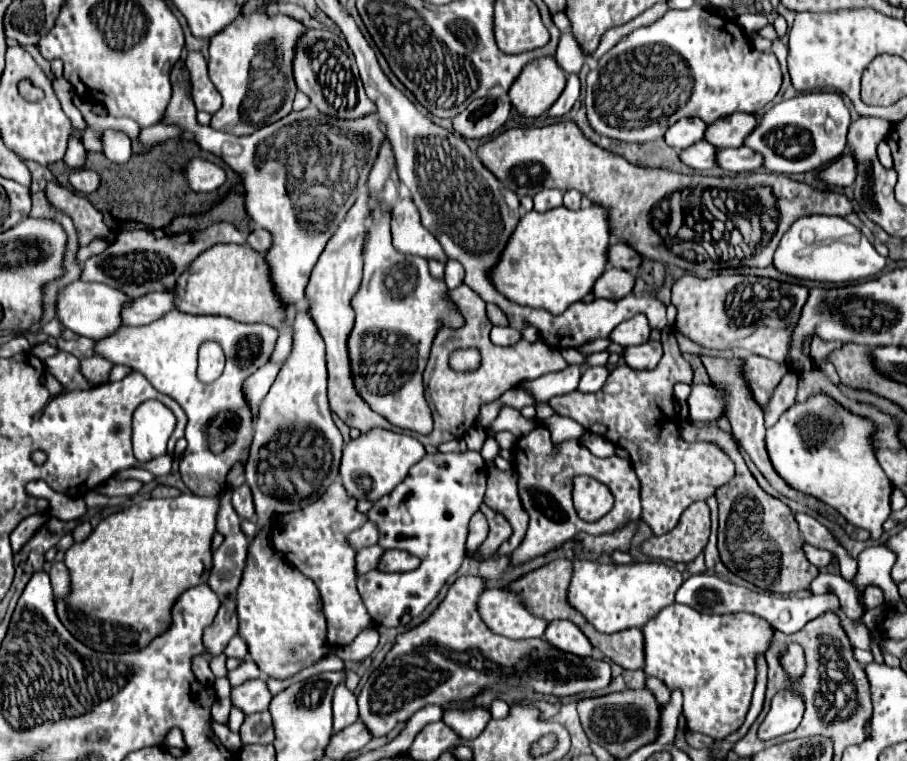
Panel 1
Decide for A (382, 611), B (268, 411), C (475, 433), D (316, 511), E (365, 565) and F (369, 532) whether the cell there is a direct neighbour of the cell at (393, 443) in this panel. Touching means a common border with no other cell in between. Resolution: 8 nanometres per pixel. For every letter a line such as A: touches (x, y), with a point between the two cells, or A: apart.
A: touches (401, 481)
B: touches (339, 461)
C: apart
D: touches (347, 491)
E: apart
F: apart

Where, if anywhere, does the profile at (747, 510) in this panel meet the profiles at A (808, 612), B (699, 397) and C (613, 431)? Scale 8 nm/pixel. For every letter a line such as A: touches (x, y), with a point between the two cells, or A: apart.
A: touches (787, 592)
B: touches (703, 423)
C: touches (715, 444)

